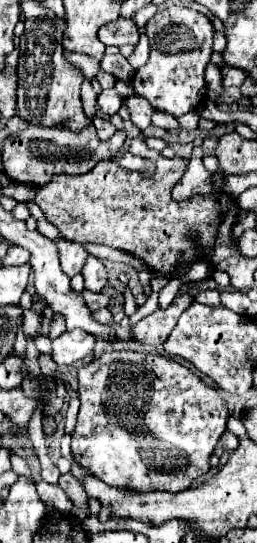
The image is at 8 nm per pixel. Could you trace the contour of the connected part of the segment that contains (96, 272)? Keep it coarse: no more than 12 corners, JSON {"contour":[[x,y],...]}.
{"contour":[[89,255],[83,267],[85,289],[101,291],[107,283],[105,265]]}

